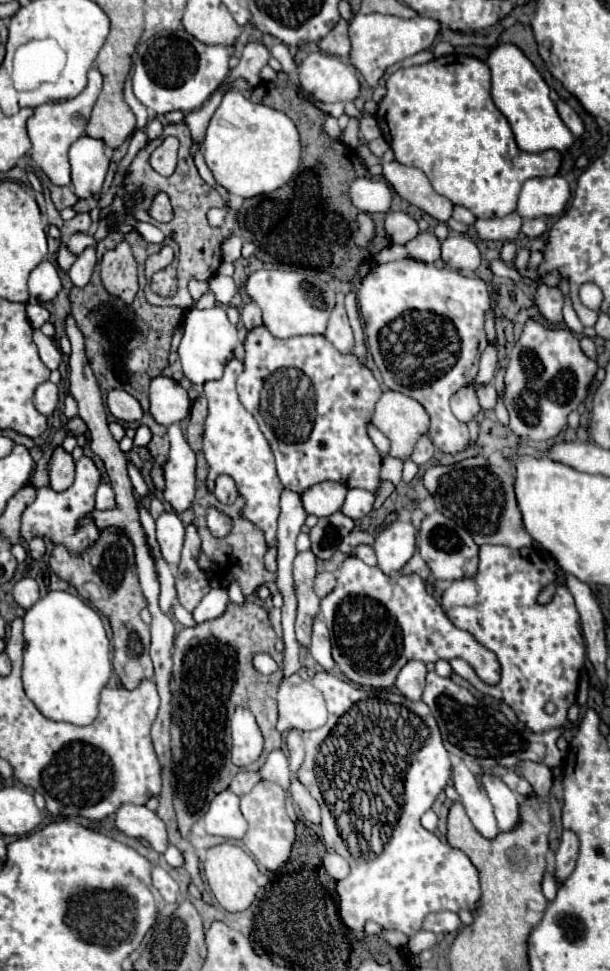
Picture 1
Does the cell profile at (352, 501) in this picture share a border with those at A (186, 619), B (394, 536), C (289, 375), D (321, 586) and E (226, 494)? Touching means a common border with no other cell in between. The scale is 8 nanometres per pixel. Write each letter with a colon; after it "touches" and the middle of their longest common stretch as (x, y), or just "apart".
A: apart
B: apart
C: touches (362, 488)
D: apart
E: apart

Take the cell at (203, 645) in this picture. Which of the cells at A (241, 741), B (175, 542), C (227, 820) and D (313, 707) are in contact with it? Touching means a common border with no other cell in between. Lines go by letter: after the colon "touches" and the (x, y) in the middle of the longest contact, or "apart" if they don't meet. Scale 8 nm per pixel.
A: touches (259, 730)
B: apart
C: touches (213, 798)
D: touches (277, 721)

